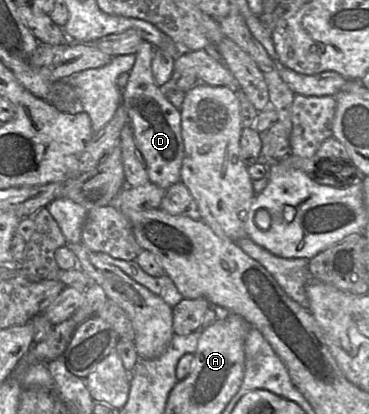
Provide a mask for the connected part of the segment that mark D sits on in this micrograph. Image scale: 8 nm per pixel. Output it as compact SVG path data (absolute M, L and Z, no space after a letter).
M143 40L135 54L135 63L128 72L128 82L121 90L121 104L126 110L135 146L145 163L149 181L167 190L181 180L181 166L184 157L181 113L166 98L165 93L154 80L151 69L153 54L154 46Z

